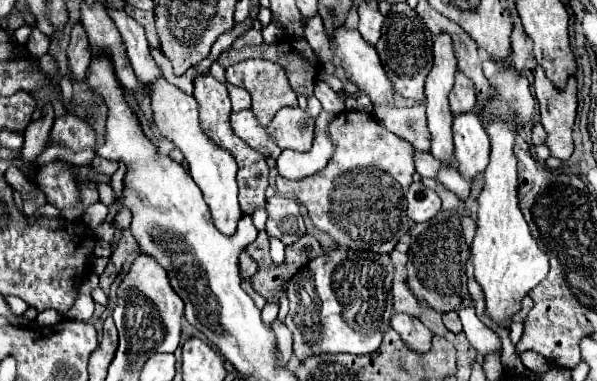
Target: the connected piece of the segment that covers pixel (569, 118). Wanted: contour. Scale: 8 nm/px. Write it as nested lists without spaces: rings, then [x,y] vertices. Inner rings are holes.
[[[542,68],[534,72],[534,88],[540,104],[540,120],[546,130],[546,146],[558,160],[568,160],[574,152],[572,128],[576,120],[576,80],[568,80],[564,90],[552,88]]]

